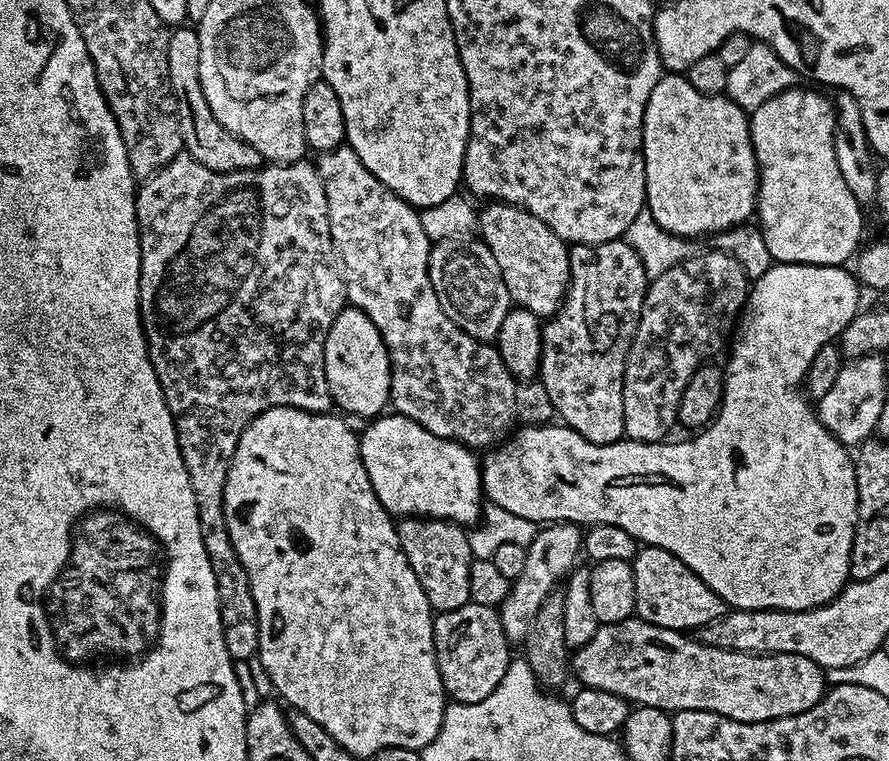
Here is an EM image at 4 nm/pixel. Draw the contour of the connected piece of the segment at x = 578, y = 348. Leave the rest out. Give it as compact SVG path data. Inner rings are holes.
M621 238L602 242L601 244L574 244L569 247L568 257L570 257L570 278L568 279L568 290L564 293L564 300L560 304L560 309L553 316L547 317L543 325L540 337L542 338L542 354L540 355L540 370L538 380L544 384L546 391L550 394L555 408L555 415L567 427L574 429L582 438L586 438L595 444L613 444L625 439L623 426L623 378L624 367L627 365L627 352L630 350L632 339L635 336L636 327L639 324L639 316L642 314L643 300L646 298L650 277L642 266L642 258L638 256L627 239Z

